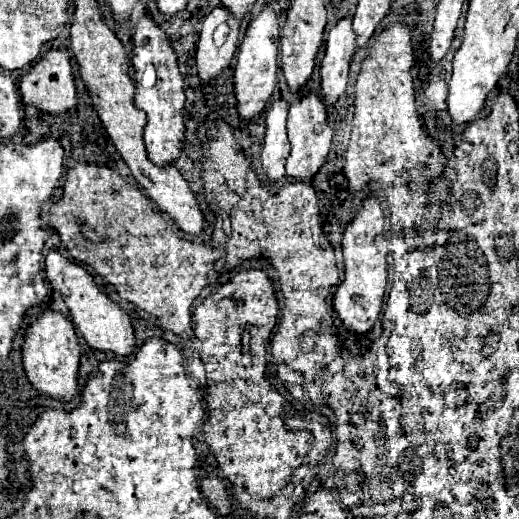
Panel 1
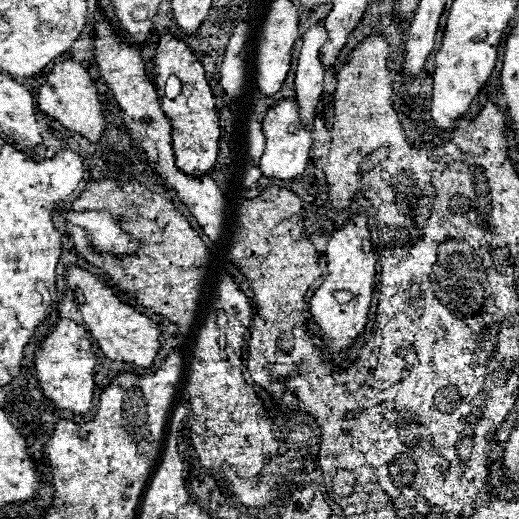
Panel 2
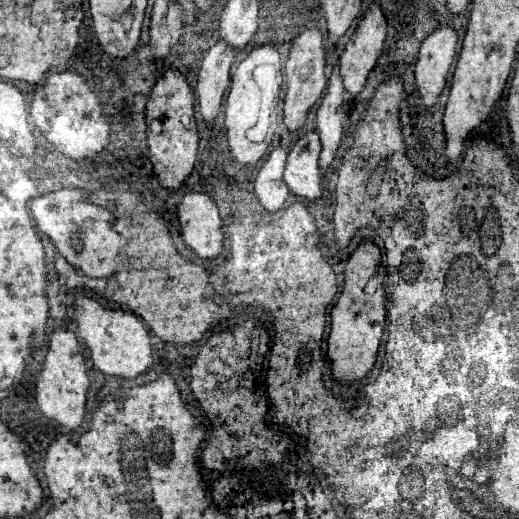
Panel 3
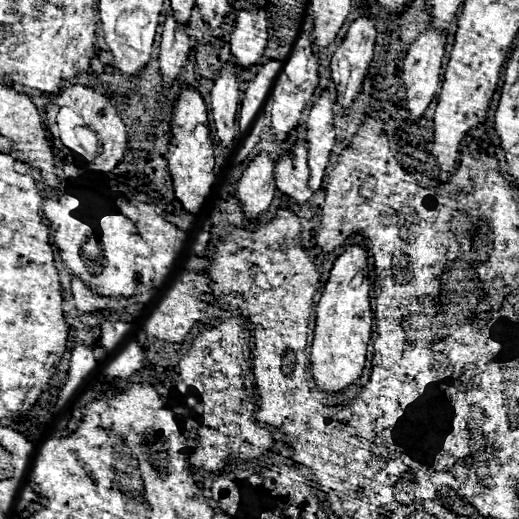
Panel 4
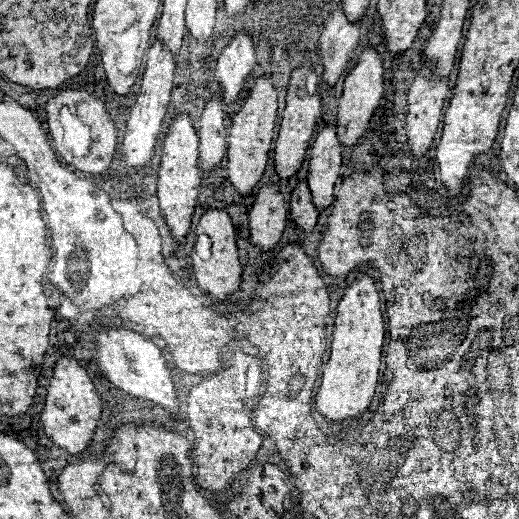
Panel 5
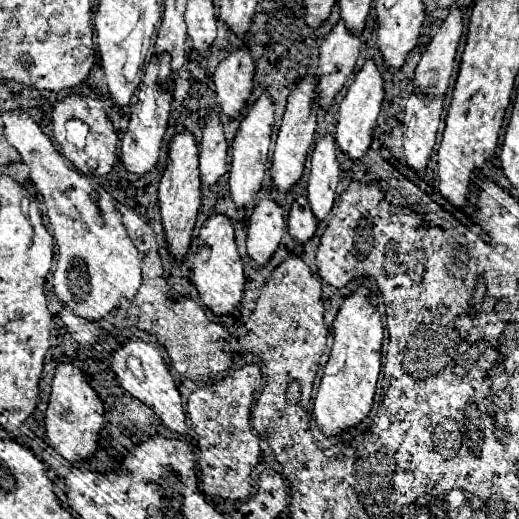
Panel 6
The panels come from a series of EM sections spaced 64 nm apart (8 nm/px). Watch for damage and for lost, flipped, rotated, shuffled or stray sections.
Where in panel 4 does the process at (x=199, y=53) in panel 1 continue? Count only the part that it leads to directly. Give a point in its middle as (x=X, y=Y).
(x=224, y=99)

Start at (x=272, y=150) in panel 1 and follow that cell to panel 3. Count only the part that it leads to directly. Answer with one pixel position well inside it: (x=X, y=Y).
(x=270, y=187)

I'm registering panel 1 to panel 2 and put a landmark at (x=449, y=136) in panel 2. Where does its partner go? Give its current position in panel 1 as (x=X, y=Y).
(x=462, y=139)

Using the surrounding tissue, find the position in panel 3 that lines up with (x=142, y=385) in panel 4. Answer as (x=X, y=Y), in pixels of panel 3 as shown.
(x=156, y=392)

